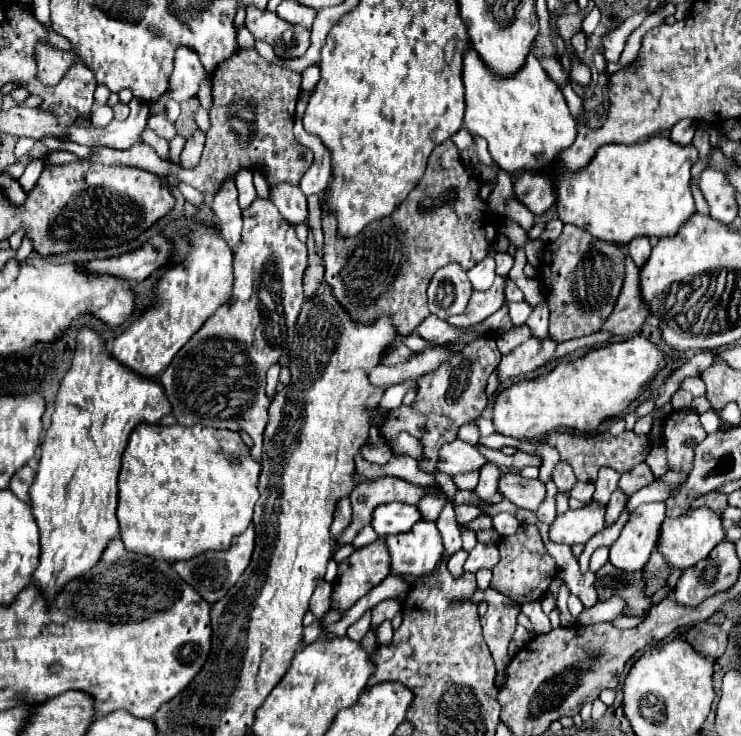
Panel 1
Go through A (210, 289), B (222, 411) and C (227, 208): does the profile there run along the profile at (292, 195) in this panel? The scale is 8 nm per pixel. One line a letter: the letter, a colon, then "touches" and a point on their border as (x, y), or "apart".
A: apart
B: touches (281, 213)
C: apart

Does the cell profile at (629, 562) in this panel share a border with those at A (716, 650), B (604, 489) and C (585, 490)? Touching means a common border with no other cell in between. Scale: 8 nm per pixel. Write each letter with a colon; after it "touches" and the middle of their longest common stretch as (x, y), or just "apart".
A: apart
B: apart
C: apart

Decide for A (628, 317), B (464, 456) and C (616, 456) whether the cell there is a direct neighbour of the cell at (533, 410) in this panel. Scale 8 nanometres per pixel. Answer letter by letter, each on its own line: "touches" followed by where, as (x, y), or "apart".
A: touches (626, 336)
B: apart
C: touches (568, 430)

